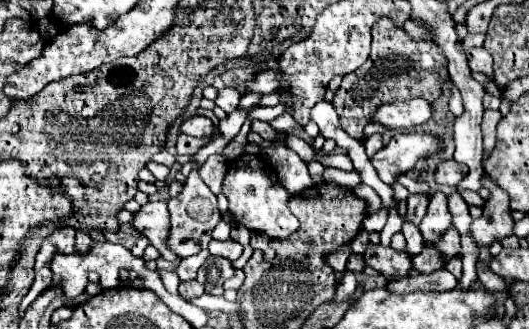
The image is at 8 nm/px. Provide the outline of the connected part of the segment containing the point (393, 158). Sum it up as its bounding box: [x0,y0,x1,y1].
[371,133,441,185]

